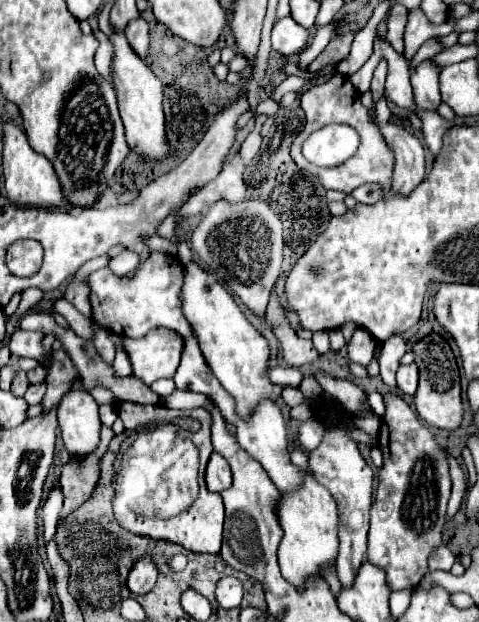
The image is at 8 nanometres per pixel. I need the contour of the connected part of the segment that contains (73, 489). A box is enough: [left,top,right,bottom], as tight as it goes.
[51,425,115,517]

